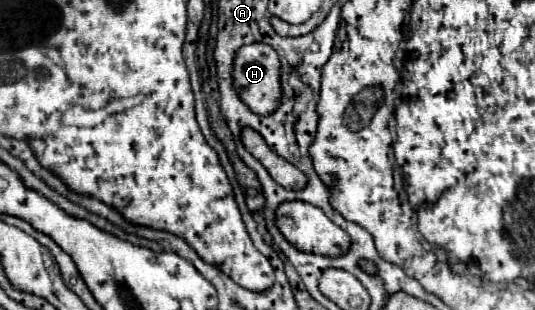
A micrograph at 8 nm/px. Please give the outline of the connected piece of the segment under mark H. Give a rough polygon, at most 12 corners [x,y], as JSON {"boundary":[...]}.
{"boundary":[[266,43],[236,51],[232,79],[256,115],[280,105],[280,61]]}

